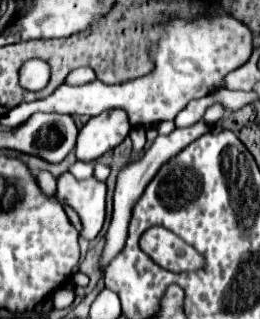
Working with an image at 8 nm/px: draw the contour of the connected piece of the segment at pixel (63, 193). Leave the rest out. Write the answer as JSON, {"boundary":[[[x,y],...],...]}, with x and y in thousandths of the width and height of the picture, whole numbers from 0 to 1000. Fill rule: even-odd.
{"boundary":[[[246,539],[223,552],[223,583],[208,621],[231,639],[269,646],[308,696],[315,721],[308,740],[331,752],[369,746],[400,702],[400,621],[408,621],[408,577],[354,558],[292,564],[269,539]]]}

